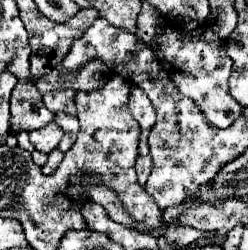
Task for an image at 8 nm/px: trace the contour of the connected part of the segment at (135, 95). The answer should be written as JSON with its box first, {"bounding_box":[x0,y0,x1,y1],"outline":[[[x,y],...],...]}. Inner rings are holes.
{"bounding_box":[128,88,156,156],"outline":[[[134,88],[130,92],[128,106],[132,110],[132,116],[138,120],[140,128],[142,128],[142,134],[140,134],[140,150],[138,152],[140,152],[140,156],[146,156],[146,154],[150,154],[150,148],[148,148],[148,132],[152,130],[152,124],[156,124],[156,110],[152,108],[152,102],[144,94],[144,90],[140,90],[140,88]]]}

